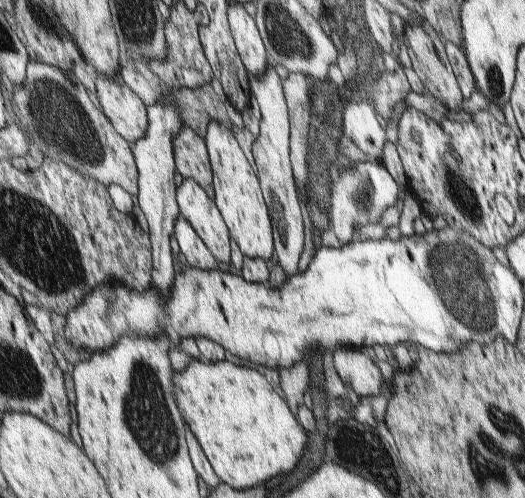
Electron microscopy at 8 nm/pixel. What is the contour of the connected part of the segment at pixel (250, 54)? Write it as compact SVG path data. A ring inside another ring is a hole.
M236 1L227 10L227 22L243 66L252 75L261 75L268 58L254 18Z

